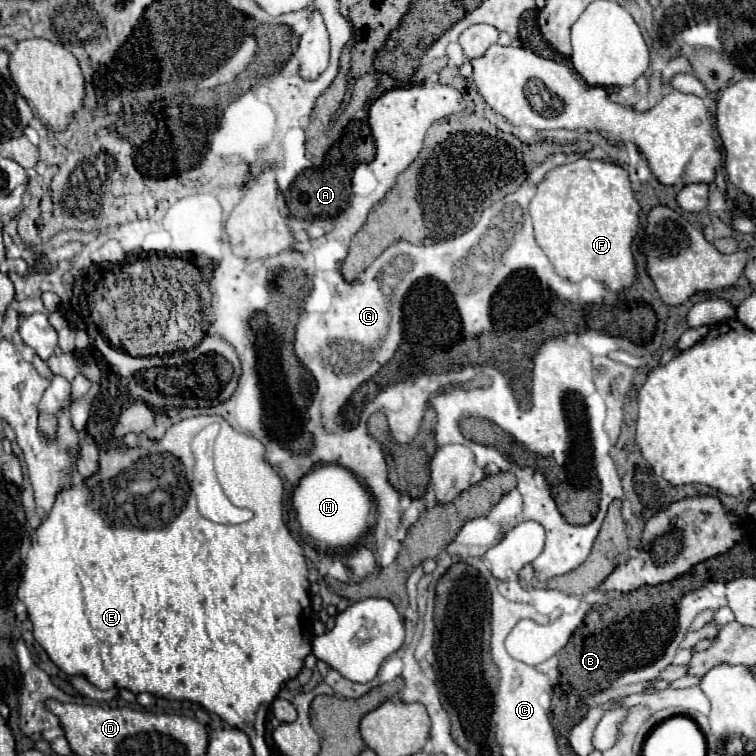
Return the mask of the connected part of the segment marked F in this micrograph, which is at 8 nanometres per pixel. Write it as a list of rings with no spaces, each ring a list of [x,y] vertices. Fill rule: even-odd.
[[[577,158],[545,174],[529,204],[535,240],[553,262],[559,276],[579,282],[587,276],[601,280],[613,292],[635,280],[631,242],[639,226],[639,204],[629,174],[615,162]]]

